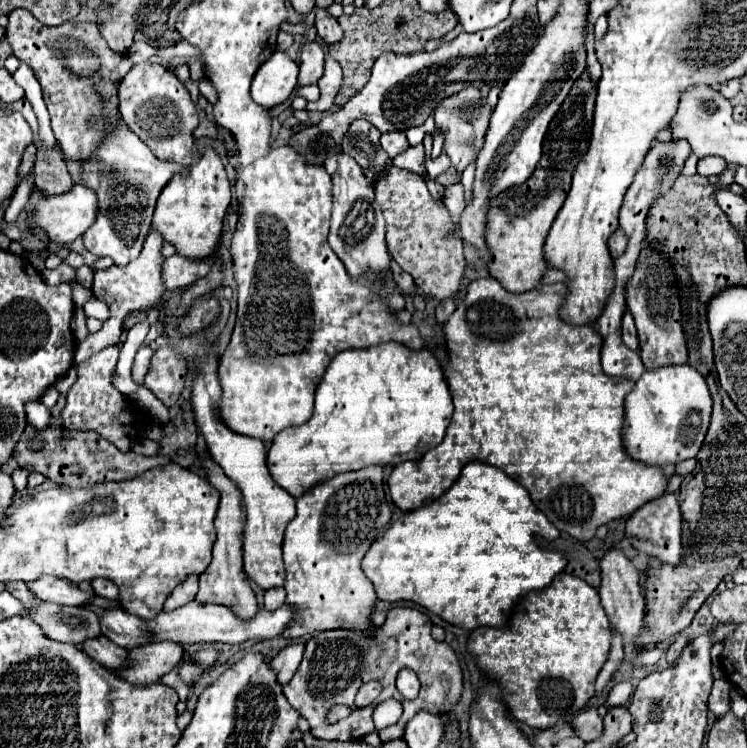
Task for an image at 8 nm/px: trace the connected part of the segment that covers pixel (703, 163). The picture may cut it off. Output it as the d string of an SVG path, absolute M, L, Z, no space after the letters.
M707 156L703 160L699 160L697 164L697 172L703 174L703 176L719 176L729 164L723 160L723 158L717 158L717 156Z

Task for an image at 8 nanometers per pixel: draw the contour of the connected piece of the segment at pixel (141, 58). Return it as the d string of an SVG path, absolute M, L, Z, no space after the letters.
M133 42L133 46L127 52L133 58L133 62L147 62L157 50L147 42Z

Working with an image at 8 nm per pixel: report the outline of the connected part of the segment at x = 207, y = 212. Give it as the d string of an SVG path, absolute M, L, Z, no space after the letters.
M205 148L199 162L187 166L187 174L175 174L161 190L153 214L153 226L163 234L167 242L177 248L181 256L195 260L207 258L213 254L221 236L223 218L231 204L229 188L231 184L219 154L213 148Z

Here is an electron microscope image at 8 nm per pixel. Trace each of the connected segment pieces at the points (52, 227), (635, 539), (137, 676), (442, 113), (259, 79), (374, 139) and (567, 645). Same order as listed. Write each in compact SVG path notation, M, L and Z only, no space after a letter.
M75 184L69 192L61 194L61 196L55 196L55 198L43 198L37 202L33 214L29 216L29 228L31 226L41 226L45 228L45 232L49 234L49 238L53 242L59 242L59 244L65 244L65 242L73 242L75 238L83 236L85 230L95 222L99 214L99 200L97 200L97 192L83 186L83 184Z
M663 494L661 498L647 502L645 506L641 506L635 514L631 514L631 518L627 520L627 532L625 536L629 538L629 542L643 554L647 556L655 556L659 562L663 564L671 564L677 566L683 558L683 538L681 538L681 524L683 516L679 510L679 502L675 494Z
M153 642L129 652L131 666L119 670L119 674L133 684L159 682L163 674L171 672L183 658L183 648L175 642Z
M467 86L459 94L455 94L453 98L445 98L441 102L441 106L437 106L437 110L433 112L433 116L435 116L435 126L441 132L447 132L443 150L451 158L451 164L455 166L457 174L461 174L463 168L467 166L467 162L471 158L475 158L475 154L483 146L483 138L485 138L485 132L487 132L487 126L489 126L491 108L487 106L485 96L481 96L481 90L477 90L473 86Z
M277 50L255 74L251 84L251 96L265 108L283 104L297 86L299 66L285 52Z
M357 118L351 122L351 128L347 130L341 146L343 146L343 152L353 156L363 170L373 166L377 170L377 174L381 176L385 172L385 168L391 166L391 162L389 162L387 154L381 150L381 164L375 164L375 154L381 148L379 136L381 136L381 132L375 126L371 126L371 122L367 122L365 118Z
M561 572L545 590L527 594L515 606L507 626L475 628L469 638L469 650L475 654L479 668L487 670L491 678L503 684L509 712L527 726L545 730L555 726L555 722L569 720L589 702L593 696L595 678L611 652L611 638L613 634L607 622L607 614L599 602L599 592L585 580Z

